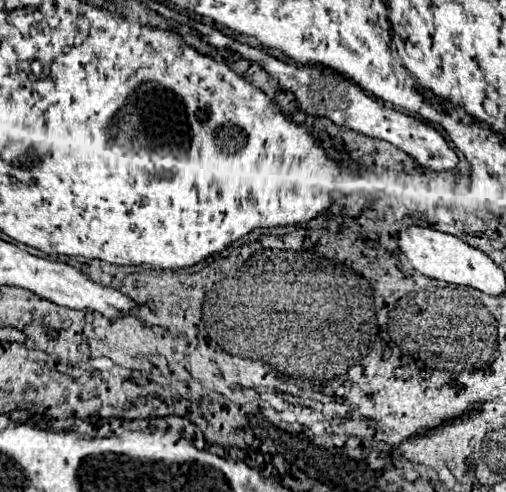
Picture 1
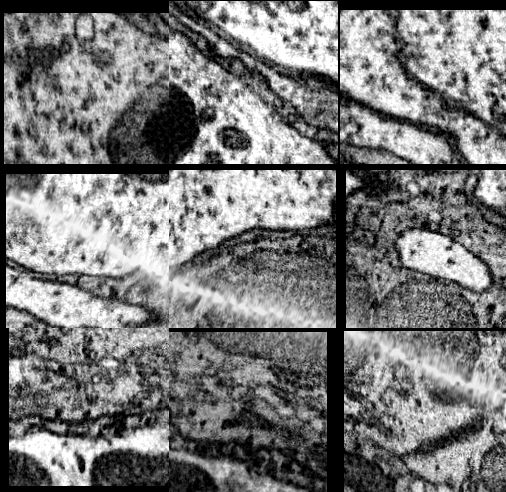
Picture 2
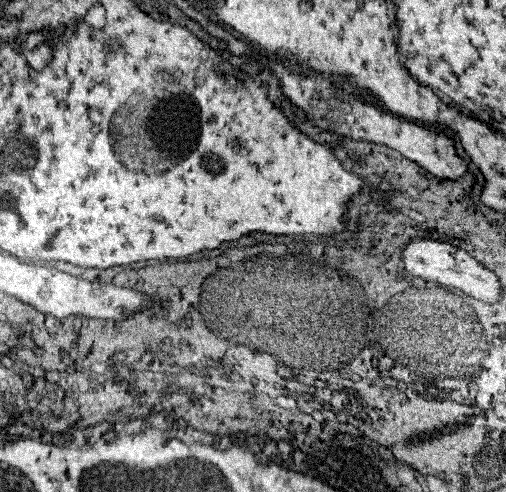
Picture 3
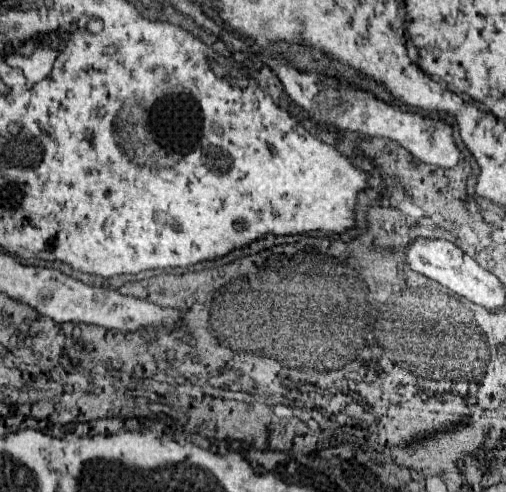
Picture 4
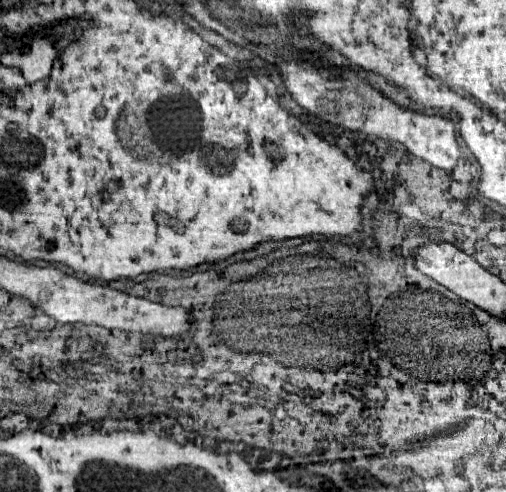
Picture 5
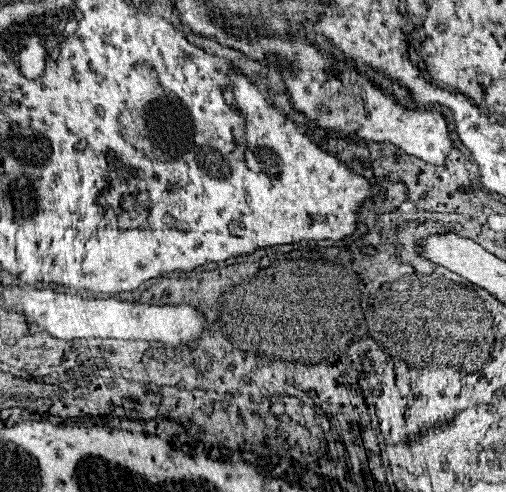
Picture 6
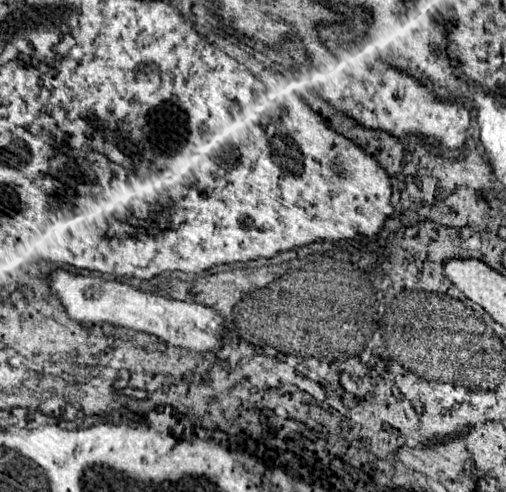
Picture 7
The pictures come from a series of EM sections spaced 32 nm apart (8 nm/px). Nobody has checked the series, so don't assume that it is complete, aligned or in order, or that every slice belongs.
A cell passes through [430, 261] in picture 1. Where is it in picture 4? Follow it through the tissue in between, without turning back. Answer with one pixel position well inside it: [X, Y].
[444, 262]

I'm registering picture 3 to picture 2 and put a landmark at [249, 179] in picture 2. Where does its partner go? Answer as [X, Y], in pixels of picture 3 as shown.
[250, 180]

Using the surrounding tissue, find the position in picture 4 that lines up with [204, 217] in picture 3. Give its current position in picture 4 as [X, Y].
[211, 217]

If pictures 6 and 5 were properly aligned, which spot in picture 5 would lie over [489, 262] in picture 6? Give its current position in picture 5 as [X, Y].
[485, 281]

